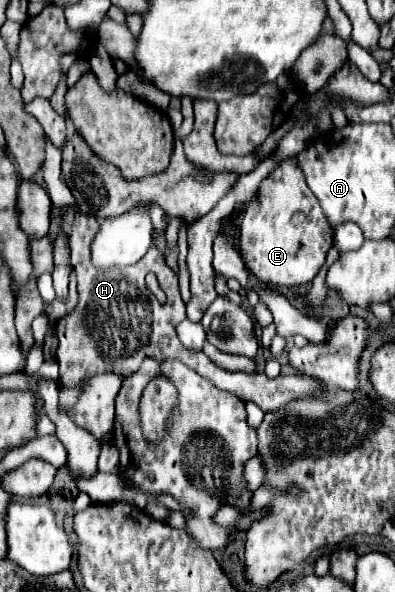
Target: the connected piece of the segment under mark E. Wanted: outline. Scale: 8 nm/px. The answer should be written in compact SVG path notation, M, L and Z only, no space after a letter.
M295 157L283 159L259 185L257 197L245 207L243 221L239 225L239 249L244 256L244 261L256 276L265 284L274 287L301 287L315 279L319 269L325 263L327 251L333 247L333 227L329 225L319 199L313 195L313 191L307 187L307 181L303 177L303 171L297 165Z

